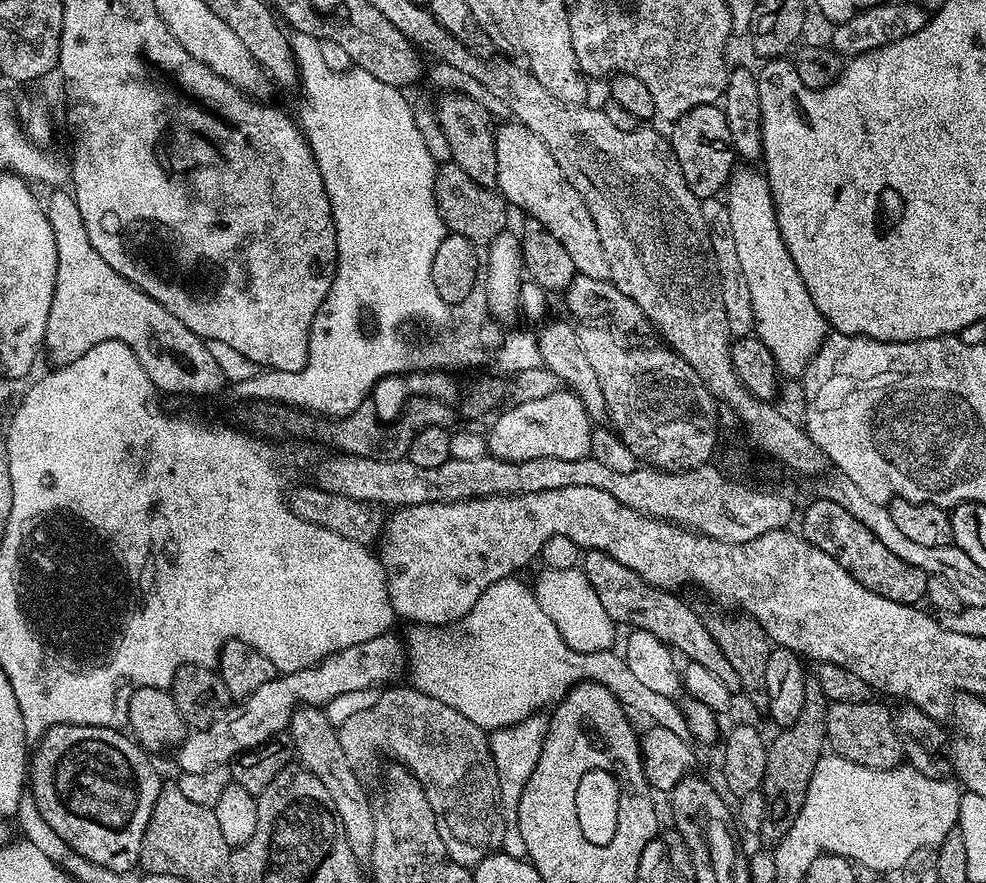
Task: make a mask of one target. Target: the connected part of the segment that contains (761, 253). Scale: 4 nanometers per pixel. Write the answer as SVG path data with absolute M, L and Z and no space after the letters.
M737 167L726 185L730 234L734 234L738 263L746 278L746 290L750 290L750 306L756 323L754 335L774 354L781 377L800 378L830 329L818 306L814 306L814 298L810 298L810 290L806 290L806 282L802 282L798 266L794 266L786 250L786 242L782 242L768 178L763 171L756 169L755 172L752 168L755 167Z

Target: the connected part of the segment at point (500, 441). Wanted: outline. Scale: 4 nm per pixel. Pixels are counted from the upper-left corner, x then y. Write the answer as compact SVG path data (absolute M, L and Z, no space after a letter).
M570 390L546 394L546 398L534 402L512 404L509 409L509 412L501 411L493 419L492 429L486 432L487 451L491 455L500 460L530 458L582 460L589 455L594 424L589 420L580 399Z

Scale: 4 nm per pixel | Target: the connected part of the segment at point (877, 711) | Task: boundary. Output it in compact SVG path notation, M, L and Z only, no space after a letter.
M873 698L866 702L829 703L826 714L827 743L837 756L871 768L899 768L904 760L904 747L898 738L893 709Z

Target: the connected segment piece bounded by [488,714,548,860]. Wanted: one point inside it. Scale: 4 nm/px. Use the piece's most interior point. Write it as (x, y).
(515, 750)

